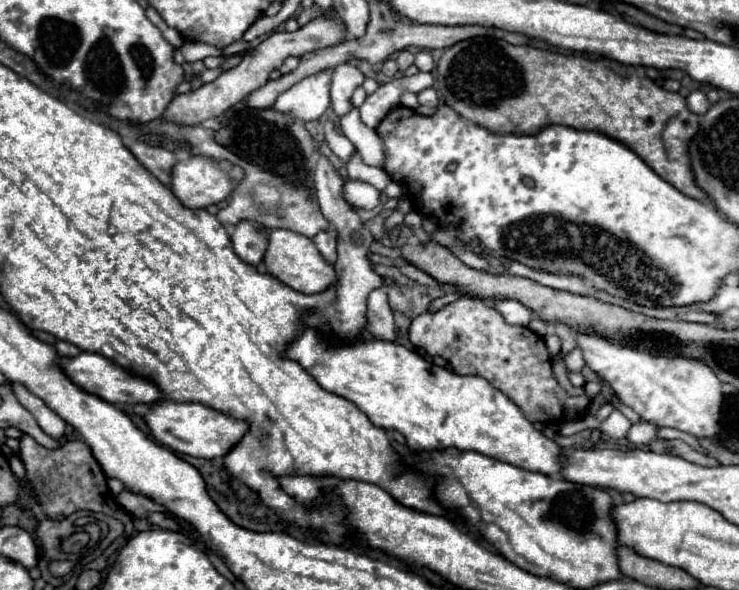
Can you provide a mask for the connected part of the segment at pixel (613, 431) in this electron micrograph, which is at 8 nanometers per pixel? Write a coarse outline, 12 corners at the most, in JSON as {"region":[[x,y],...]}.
{"region":[[619,409],[599,425],[613,439],[627,435],[631,421]]}

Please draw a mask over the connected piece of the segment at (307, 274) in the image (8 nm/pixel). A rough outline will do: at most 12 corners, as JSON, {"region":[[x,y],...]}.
{"region":[[267,229],[265,265],[301,293],[337,285],[309,237]]}

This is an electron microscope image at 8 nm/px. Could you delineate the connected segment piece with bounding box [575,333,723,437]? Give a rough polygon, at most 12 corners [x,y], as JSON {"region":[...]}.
{"region":[[577,333],[585,363],[641,419],[721,433],[723,385],[689,357]]}

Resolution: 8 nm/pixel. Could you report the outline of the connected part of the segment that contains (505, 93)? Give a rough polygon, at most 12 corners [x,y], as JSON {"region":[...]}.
{"region":[[493,37],[445,49],[445,105],[495,135],[631,147],[683,195],[699,117],[643,67]]}

